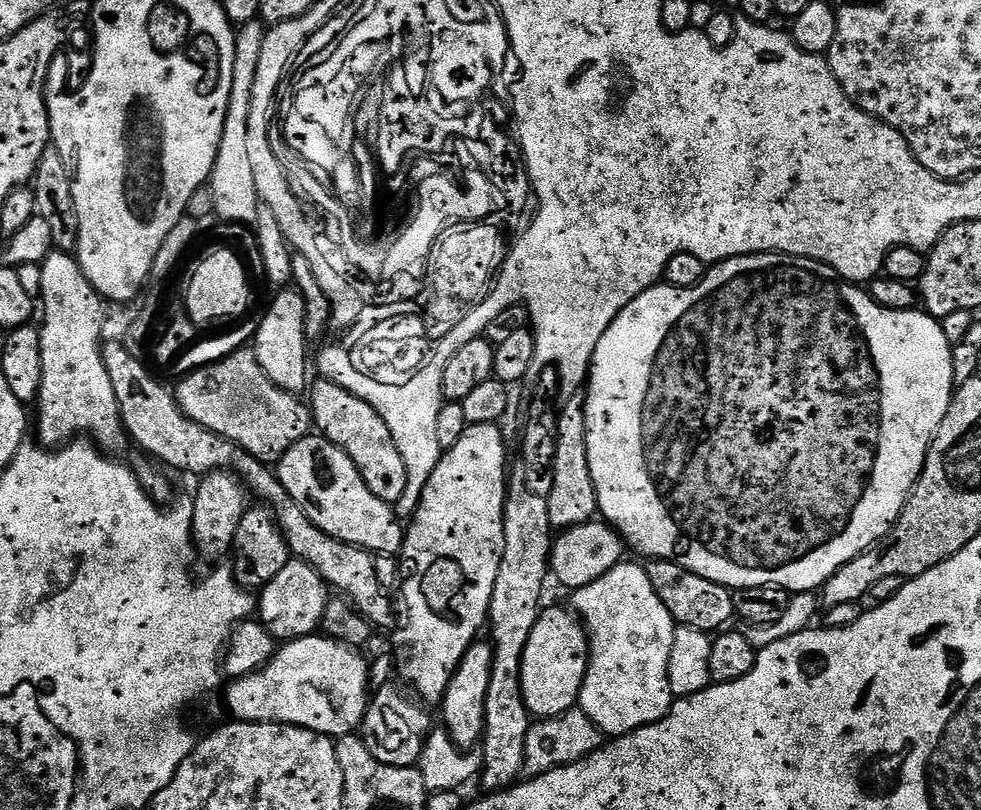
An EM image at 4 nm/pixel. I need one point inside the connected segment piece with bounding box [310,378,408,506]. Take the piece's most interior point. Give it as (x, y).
(347, 421)

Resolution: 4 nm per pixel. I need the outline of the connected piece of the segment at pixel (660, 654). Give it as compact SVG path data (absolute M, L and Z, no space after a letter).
M622 562L614 566L606 574L602 574L602 578L571 593L571 607L580 617L590 637L588 673L580 691L578 704L608 738L625 736L642 726L658 722L670 711L674 703L668 667L677 622L670 610L666 610L662 598L658 598L654 586L650 586L647 567L640 565L639 568L636 564L628 563Z

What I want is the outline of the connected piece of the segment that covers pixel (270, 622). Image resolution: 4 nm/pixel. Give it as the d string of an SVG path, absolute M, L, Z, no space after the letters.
M289 558L286 566L282 566L282 570L278 570L278 574L274 574L274 578L270 578L270 582L259 589L258 619L277 641L297 640L313 635L321 627L329 599L329 585L325 584L318 570L314 570L314 566L306 562Z

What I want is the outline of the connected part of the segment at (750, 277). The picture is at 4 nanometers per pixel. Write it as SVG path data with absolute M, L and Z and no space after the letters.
M759 252L753 256L735 256L729 260L721 260L713 264L704 273L704 277L689 288L676 288L673 284L663 282L653 283L629 300L628 305L621 310L610 322L610 326L602 334L598 346L592 355L592 366L588 369L586 381L586 395L584 396L584 413L586 414L586 450L590 458L590 478L594 478L594 490L598 494L598 512L611 527L620 533L629 545L632 544L644 555L644 558L653 560L673 560L678 566L698 574L702 578L710 578L710 582L718 582L724 588L735 590L750 586L770 586L777 584L790 594L797 592L816 592L823 589L824 583L834 573L846 566L858 554L862 554L872 545L880 543L888 535L892 523L900 517L908 495L916 486L916 479L924 469L924 460L928 457L928 447L932 445L942 418L946 418L946 410L952 401L954 381L952 378L952 345L949 344L944 325L935 316L929 316L923 310L909 310L896 312L893 308L883 308L877 300L873 300L863 287L852 282L841 282L839 279L827 280L815 272L809 261L801 256L781 256L778 252Z

